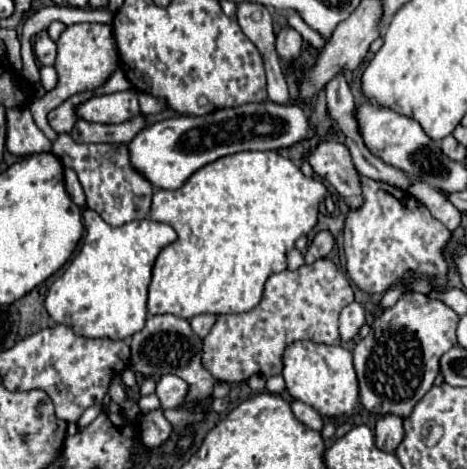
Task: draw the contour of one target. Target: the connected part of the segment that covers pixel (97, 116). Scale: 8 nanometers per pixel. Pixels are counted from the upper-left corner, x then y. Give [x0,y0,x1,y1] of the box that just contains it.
[75,89,139,123]

